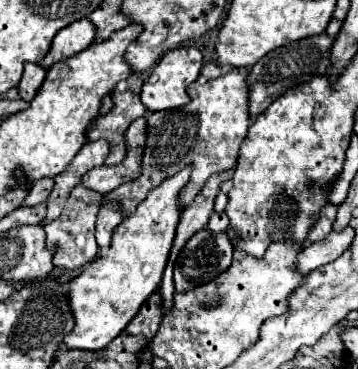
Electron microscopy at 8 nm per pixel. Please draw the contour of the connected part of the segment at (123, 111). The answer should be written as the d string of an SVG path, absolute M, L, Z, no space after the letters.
M131 91L113 93L111 99L113 99L113 109L107 115L97 115L85 133L87 141L97 141L97 139L109 141L111 149L103 165L117 165L119 161L123 161L123 153L125 153L123 129L127 129L127 123L147 113L137 93L131 93Z

